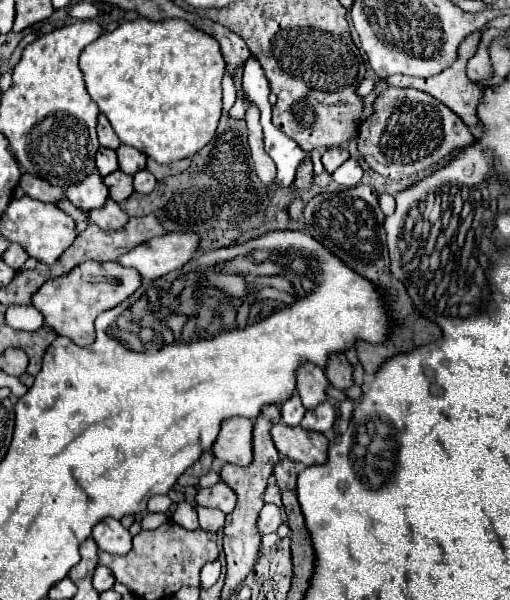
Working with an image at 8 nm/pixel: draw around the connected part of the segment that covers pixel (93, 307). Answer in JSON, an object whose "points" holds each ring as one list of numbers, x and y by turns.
{"points":[[82,263,64,277,46,281,34,293,34,307,44,315,44,325,58,337,68,337,80,347,94,343,94,319,116,307,140,287,140,275,134,269,118,267,118,263]]}

